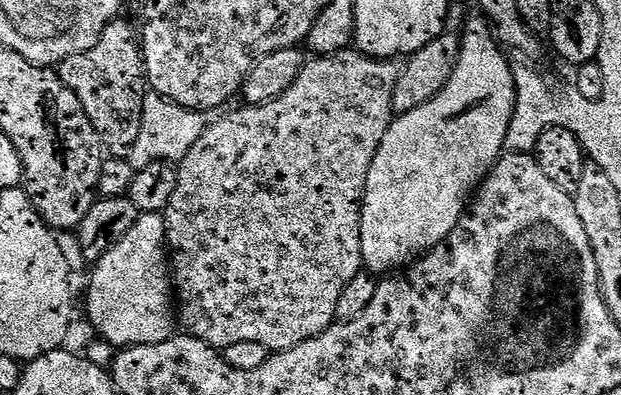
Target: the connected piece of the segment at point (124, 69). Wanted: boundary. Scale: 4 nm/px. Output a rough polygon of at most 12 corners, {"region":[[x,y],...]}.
{"region":[[125,19],[61,61],[105,150],[127,158],[150,92]]}

